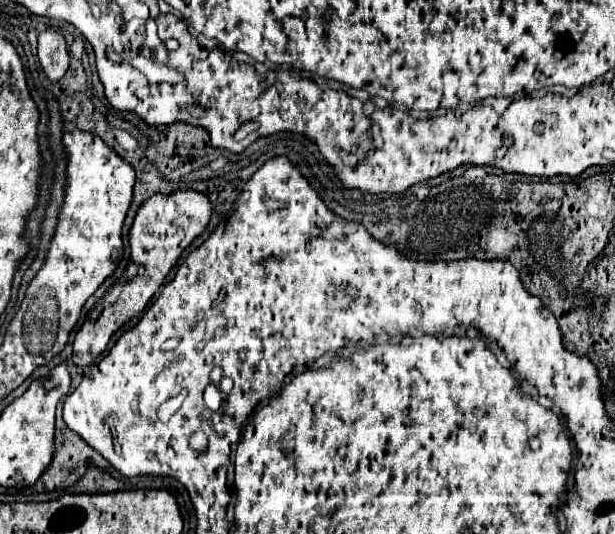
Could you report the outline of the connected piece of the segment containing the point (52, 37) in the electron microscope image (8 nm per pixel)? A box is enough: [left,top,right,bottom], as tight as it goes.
[39,30,69,80]

